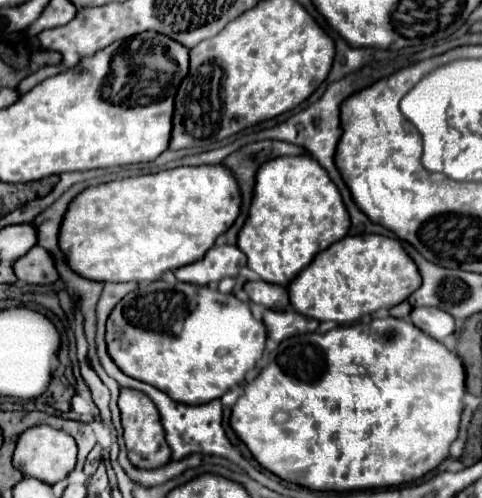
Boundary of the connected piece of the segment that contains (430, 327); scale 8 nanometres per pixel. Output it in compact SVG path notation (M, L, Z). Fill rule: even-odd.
M414 307L410 313L410 321L436 341L444 341L448 335L454 333L452 315L434 307Z

